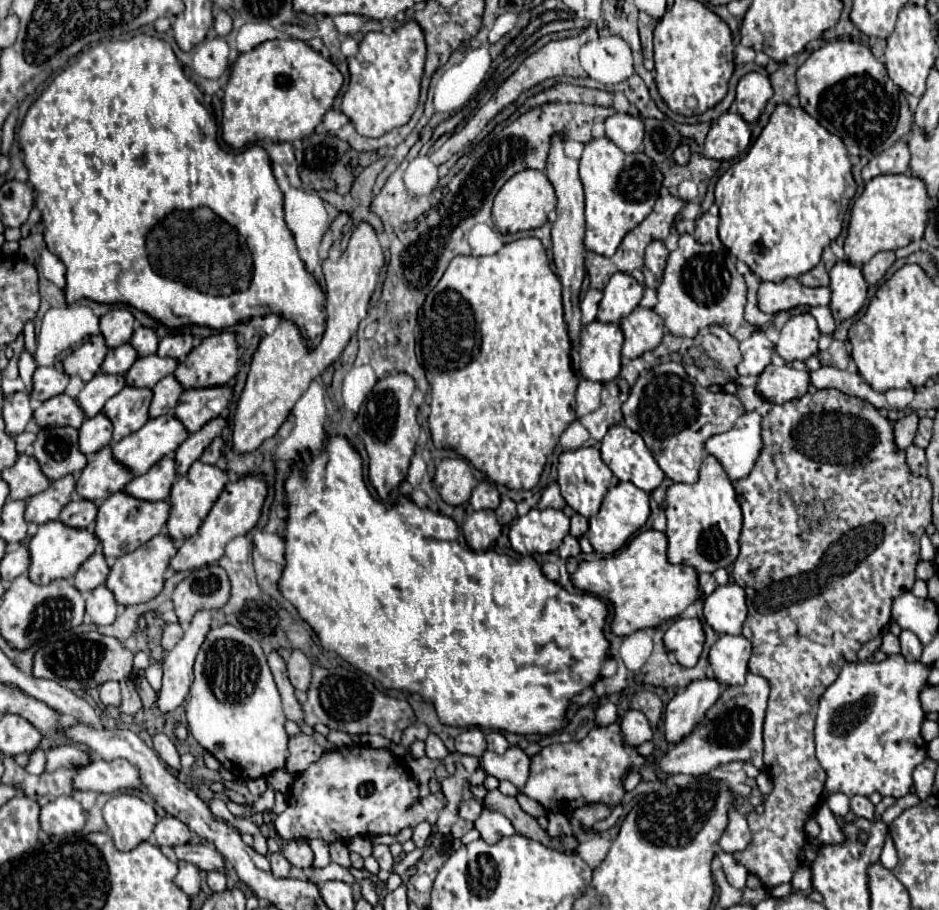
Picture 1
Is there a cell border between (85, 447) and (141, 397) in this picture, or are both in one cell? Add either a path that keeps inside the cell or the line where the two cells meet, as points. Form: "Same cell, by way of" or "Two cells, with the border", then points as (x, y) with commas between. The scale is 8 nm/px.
Two cells, with the border (102, 412), (107, 416), (107, 419), (109, 419), (109, 421), (113, 424), (112, 442)

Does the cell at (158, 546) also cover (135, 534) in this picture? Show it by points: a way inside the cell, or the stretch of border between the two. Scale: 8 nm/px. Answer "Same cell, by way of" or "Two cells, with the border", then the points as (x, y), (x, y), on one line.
Two cells, with the border (113, 560), (136, 551), (141, 545), (145, 545), (155, 535), (163, 531)

